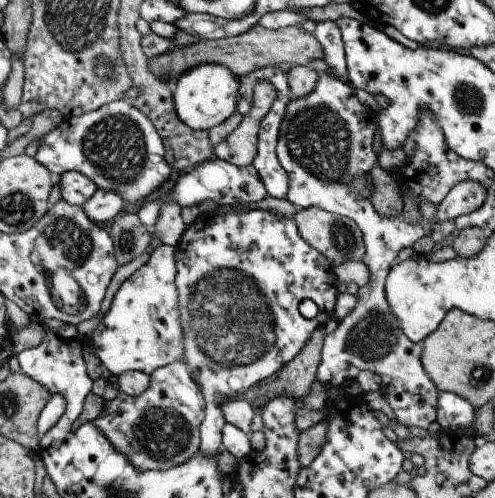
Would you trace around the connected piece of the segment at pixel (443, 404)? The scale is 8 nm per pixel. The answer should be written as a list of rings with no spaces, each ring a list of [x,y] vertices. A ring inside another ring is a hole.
[[[439,391],[437,400],[437,422],[442,430],[458,431],[470,428],[474,420],[476,406],[456,393]]]

